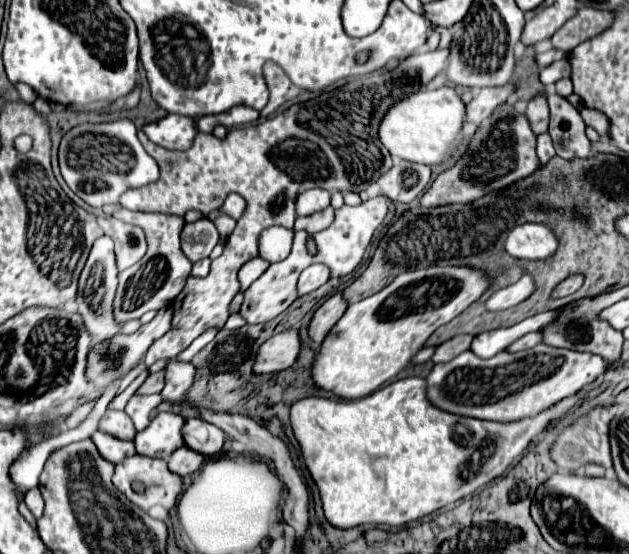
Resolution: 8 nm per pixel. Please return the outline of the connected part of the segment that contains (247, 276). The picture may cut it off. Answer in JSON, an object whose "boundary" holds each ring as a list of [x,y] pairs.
{"boundary":[[[260,256],[248,260],[248,262],[240,268],[240,272],[238,272],[238,280],[240,280],[240,286],[242,286],[240,290],[244,292],[268,266],[270,266],[270,264],[266,264],[266,260],[260,258]]]}

